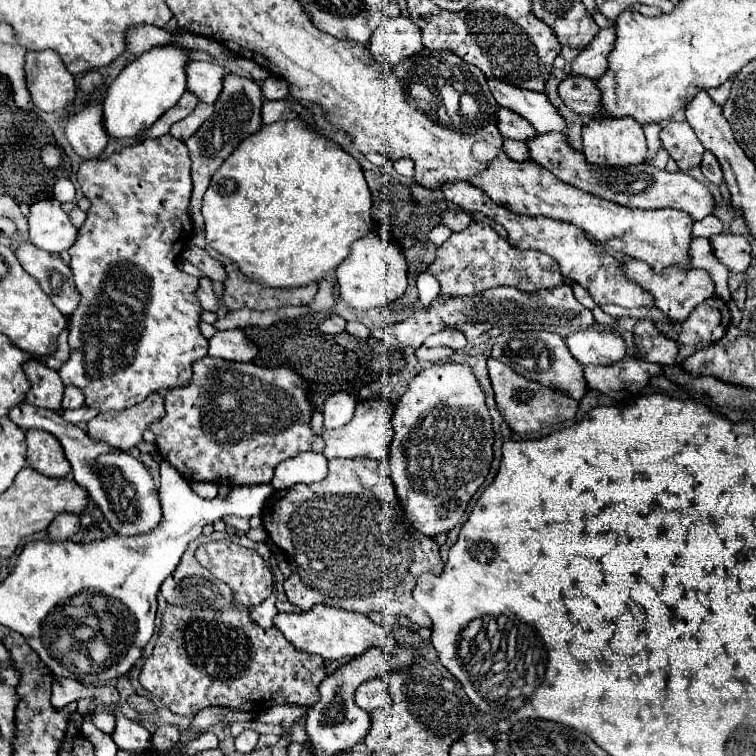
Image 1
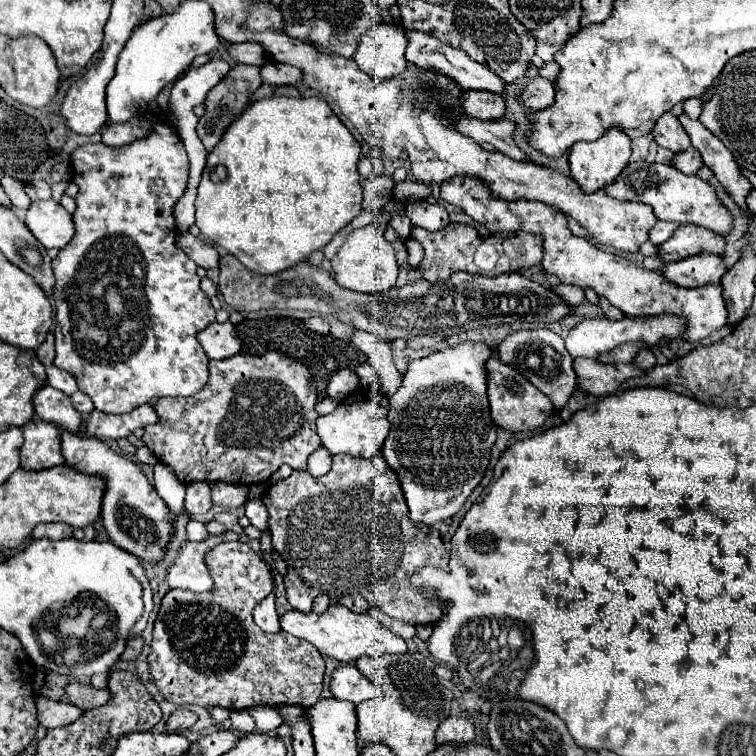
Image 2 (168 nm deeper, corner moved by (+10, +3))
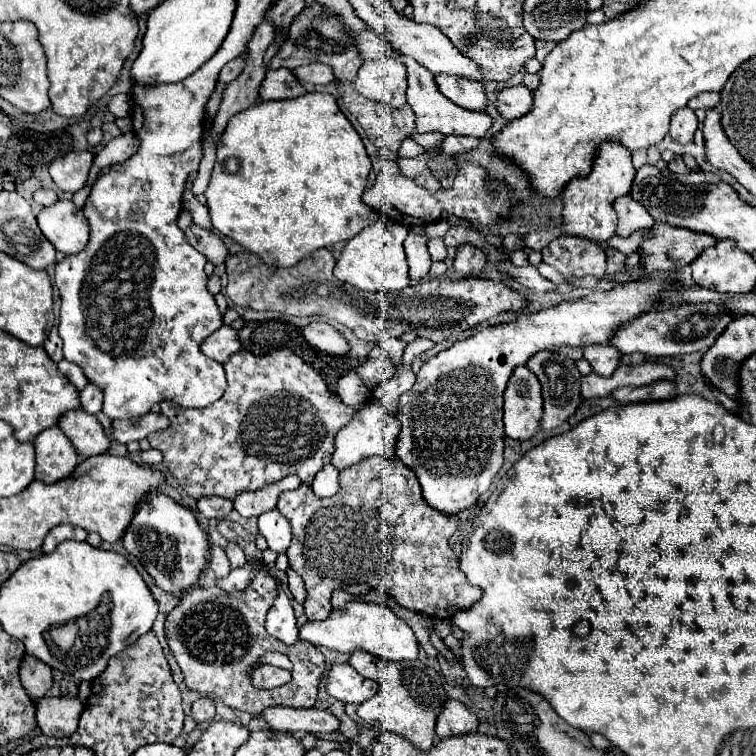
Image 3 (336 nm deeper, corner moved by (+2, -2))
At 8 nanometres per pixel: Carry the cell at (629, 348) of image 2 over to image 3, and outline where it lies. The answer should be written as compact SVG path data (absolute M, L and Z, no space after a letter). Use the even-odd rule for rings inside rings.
M589 345L585 349L585 359L591 361L595 373L609 377L621 365L621 353L613 345Z

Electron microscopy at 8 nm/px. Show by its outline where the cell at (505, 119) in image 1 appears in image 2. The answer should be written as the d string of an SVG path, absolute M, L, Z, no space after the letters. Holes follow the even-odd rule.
M461 92L461 108L467 116L479 120L497 120L505 114L505 102L493 92Z

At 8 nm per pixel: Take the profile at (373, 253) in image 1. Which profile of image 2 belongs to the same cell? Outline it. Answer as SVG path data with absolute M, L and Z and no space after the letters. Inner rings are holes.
M373 222L347 234L345 242L339 246L335 258L331 260L337 284L357 292L385 292L395 286L399 264L395 258L395 248L383 238L383 232L385 226Z

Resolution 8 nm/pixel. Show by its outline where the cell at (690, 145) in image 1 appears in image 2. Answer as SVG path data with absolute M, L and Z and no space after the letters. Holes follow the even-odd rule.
M667 112L665 116L659 116L653 128L653 138L659 146L671 150L673 154L679 154L691 146L691 140L685 128L681 128L681 122L671 112Z

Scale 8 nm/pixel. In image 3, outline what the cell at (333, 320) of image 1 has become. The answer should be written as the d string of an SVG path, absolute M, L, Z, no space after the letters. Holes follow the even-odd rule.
M313 321L307 327L303 327L303 337L309 341L309 345L313 345L315 349L319 349L323 353L345 355L349 351L343 335L335 327L331 327L329 323L323 323L323 321Z

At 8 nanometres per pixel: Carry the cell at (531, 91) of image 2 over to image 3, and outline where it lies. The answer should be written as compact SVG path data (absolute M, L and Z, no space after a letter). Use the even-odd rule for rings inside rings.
M525 85L507 87L499 93L497 109L505 119L517 119L533 109L533 89Z

